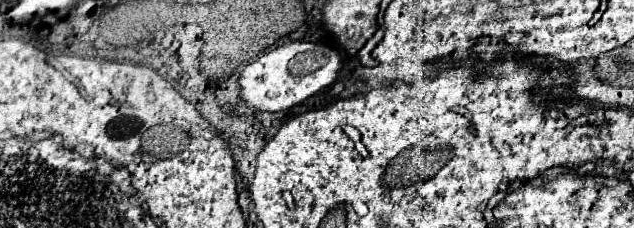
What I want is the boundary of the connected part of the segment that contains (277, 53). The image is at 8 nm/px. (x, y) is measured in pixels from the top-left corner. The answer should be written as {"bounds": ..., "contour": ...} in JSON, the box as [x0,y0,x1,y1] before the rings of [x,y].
{"bounds":[240,41,342,113],"contour":[[[290,41],[264,53],[260,59],[244,67],[240,75],[240,85],[242,85],[240,97],[246,105],[260,111],[270,111],[270,113],[284,111],[334,83],[340,69],[342,69],[342,57],[336,47],[326,43]]]}

